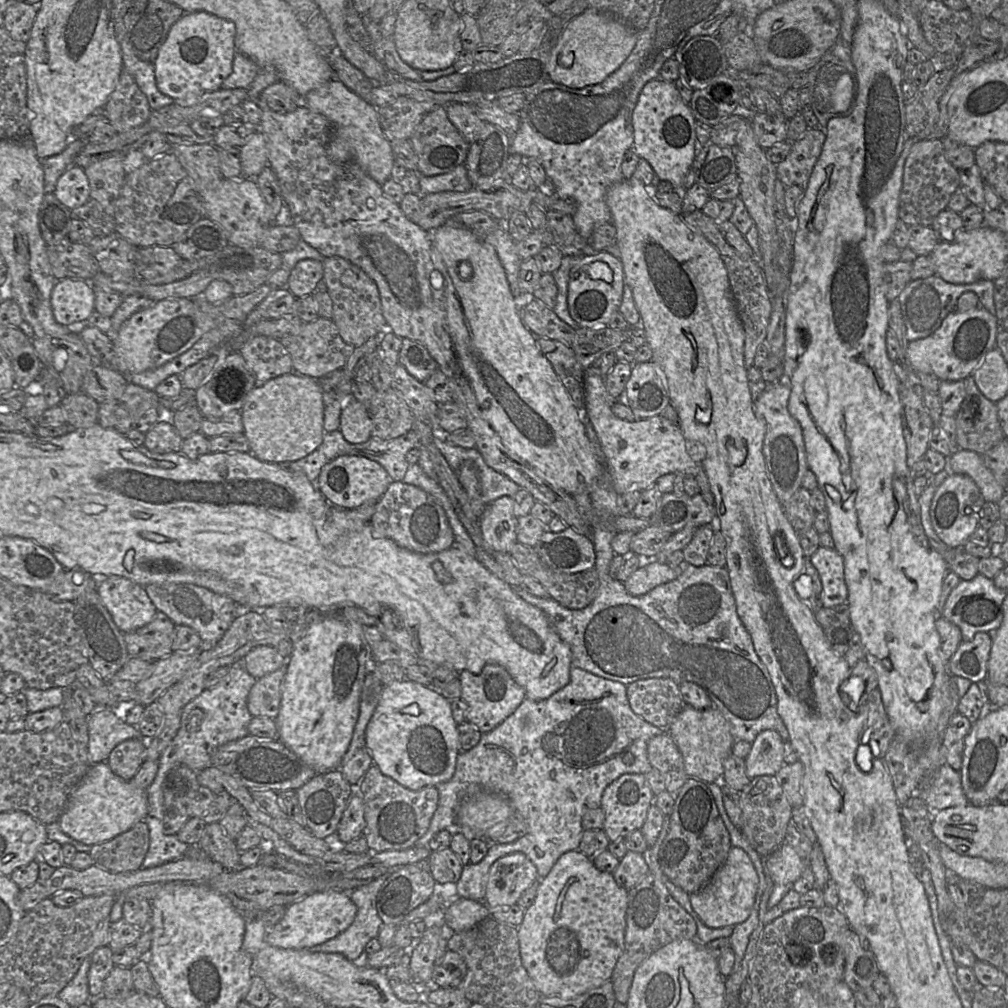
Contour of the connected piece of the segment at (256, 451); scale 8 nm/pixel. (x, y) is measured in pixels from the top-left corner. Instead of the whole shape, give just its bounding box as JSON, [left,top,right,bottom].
[240,371,328,464]

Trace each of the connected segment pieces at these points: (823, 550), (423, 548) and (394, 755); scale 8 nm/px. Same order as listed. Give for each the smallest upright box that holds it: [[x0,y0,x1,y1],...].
[[809,546,848,608],[371,481,455,553],[366,679,462,791]]

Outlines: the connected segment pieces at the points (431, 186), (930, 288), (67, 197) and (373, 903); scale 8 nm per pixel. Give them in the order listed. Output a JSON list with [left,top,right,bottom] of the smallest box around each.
[[419,164,472,195],[898,275,995,342],[54,165,90,210],[309,873,388,961]]

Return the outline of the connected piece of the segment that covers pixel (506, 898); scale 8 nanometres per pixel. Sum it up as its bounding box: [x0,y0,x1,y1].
[484,852,542,909]

